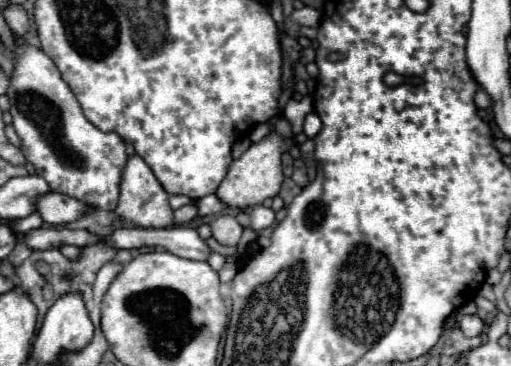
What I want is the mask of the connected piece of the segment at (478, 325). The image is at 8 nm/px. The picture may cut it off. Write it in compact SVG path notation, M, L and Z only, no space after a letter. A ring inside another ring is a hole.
M473 314L473 316L463 316L459 322L459 328L463 330L465 336L479 336L483 332L485 324L477 314Z

